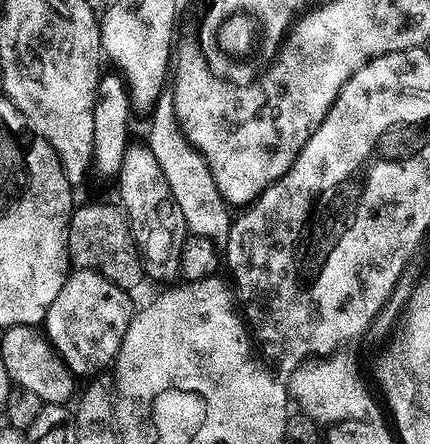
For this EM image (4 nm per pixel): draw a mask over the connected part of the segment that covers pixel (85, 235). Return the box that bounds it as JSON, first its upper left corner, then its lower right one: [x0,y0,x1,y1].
[67,203,145,290]

